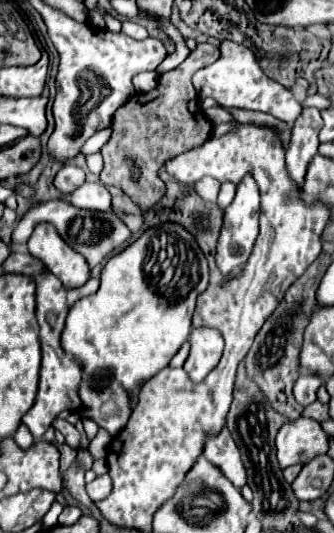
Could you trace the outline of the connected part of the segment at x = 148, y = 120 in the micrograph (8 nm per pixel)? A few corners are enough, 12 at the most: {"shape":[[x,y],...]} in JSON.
{"shape":[[197,44],[155,90],[115,110],[99,180],[141,208],[159,202],[165,158],[213,126],[191,76],[215,62]]}

